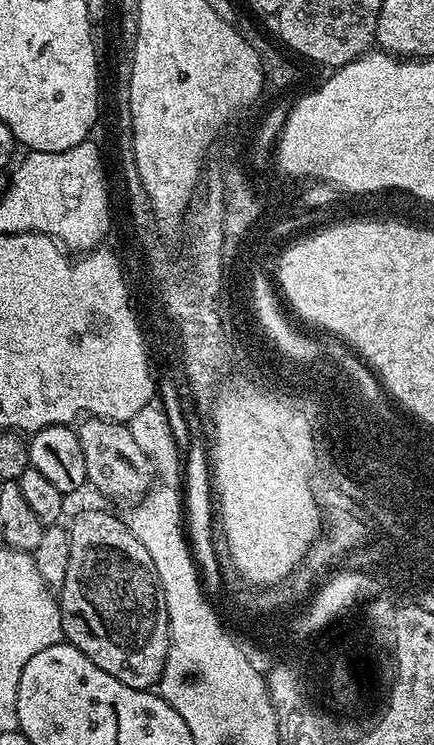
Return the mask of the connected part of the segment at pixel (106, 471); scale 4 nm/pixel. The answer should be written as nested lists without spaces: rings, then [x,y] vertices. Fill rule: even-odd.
[[[89,416],[79,421],[76,433],[78,442],[82,442],[82,458],[86,462],[87,483],[91,487],[96,488],[109,501],[121,500],[127,506],[139,504],[148,495],[154,484],[154,469],[139,442],[135,440],[133,429],[127,423]]]

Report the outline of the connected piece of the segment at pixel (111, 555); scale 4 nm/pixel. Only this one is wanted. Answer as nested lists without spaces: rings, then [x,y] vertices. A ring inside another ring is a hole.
[[[108,510],[79,512],[71,517],[70,523],[72,526],[67,529],[69,566],[65,584],[58,590],[64,640],[82,650],[82,654],[86,654],[86,658],[90,658],[98,670],[106,670],[110,678],[118,678],[118,682],[131,688],[155,689],[162,678],[172,639],[168,633],[168,618],[156,618],[156,624],[144,624],[146,604],[152,602],[156,604],[156,610],[160,608],[160,594],[156,592],[156,578],[147,553],[125,531],[127,523],[121,517],[119,520],[111,516]]]

